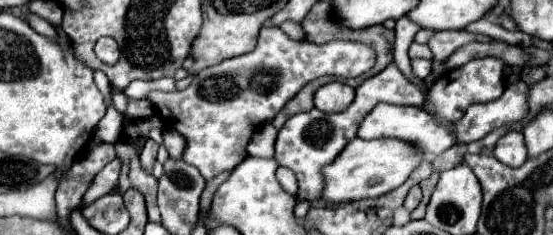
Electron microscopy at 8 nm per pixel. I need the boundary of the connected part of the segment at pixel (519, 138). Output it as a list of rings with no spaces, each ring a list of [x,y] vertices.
[[[508,131],[494,149],[494,157],[508,165],[508,167],[520,167],[528,159],[526,155],[526,145],[524,145],[524,135],[520,131]]]

